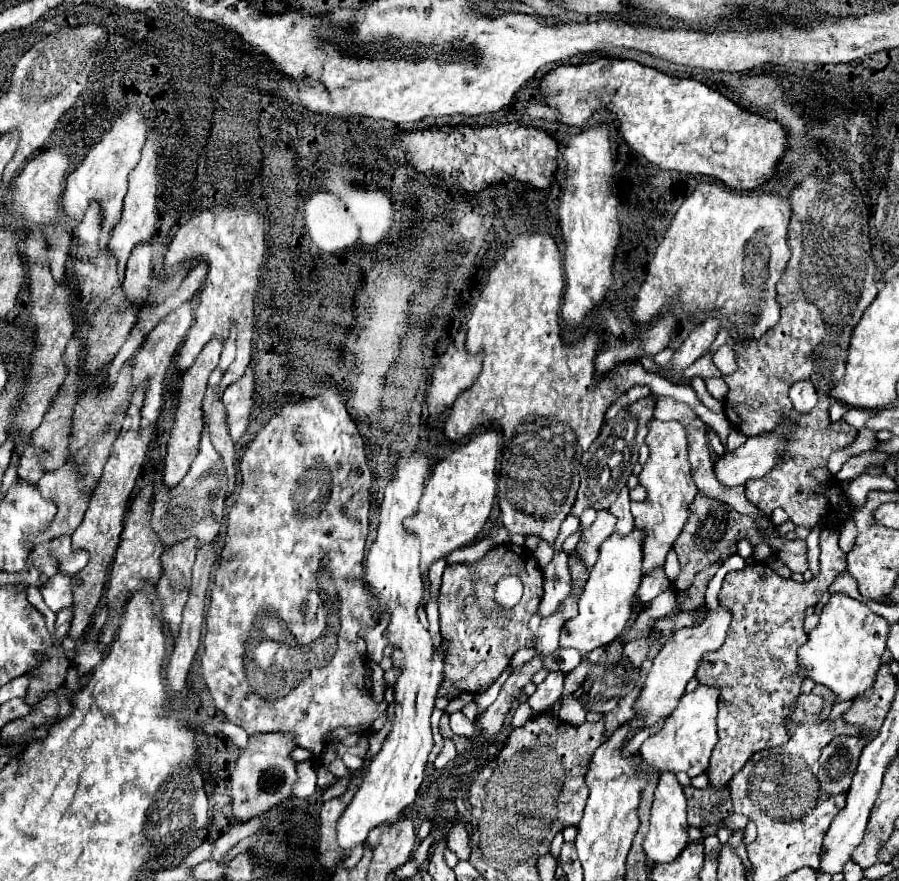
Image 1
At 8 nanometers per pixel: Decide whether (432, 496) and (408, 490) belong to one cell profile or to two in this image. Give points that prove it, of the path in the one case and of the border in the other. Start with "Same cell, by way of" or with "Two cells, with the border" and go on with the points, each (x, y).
Two cells, with the border (405, 530), (403, 522), (405, 518), (414, 516), (417, 513), (419, 500), (421, 499), (425, 482), (431, 475), (432, 467)

